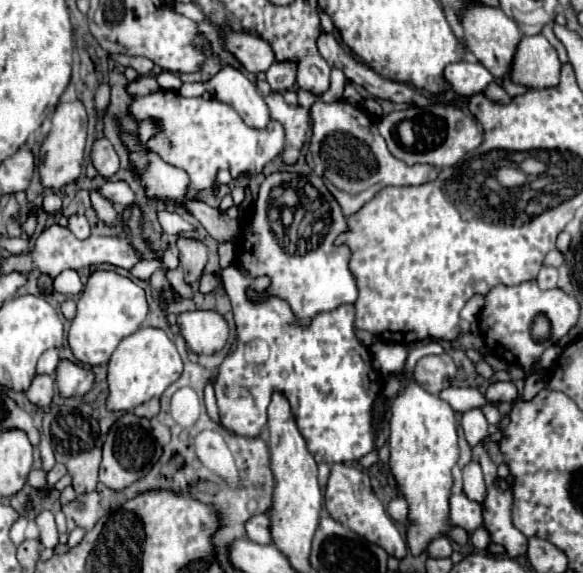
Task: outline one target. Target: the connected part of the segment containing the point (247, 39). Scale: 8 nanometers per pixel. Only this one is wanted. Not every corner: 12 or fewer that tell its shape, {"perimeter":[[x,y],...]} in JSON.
{"perimeter":[[221,33],[225,49],[251,73],[275,61],[267,41]]}

